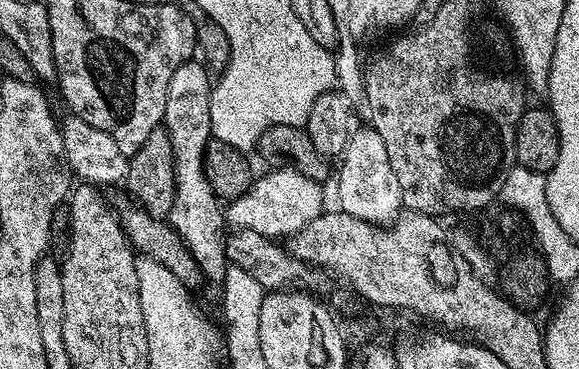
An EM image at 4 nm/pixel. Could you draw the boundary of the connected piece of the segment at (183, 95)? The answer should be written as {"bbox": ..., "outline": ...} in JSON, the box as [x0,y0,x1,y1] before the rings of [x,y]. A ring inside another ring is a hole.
{"bbox":[162,59,229,281],"outline":[[[198,59],[183,61],[173,78],[169,81],[165,101],[165,112],[162,127],[166,129],[169,142],[172,144],[172,158],[175,162],[176,200],[169,217],[169,223],[175,233],[187,243],[187,249],[199,263],[200,273],[211,280],[222,281],[229,261],[225,243],[225,212],[220,206],[220,197],[215,195],[207,181],[207,171],[203,165],[203,155],[211,134],[211,89],[213,76]]]}

